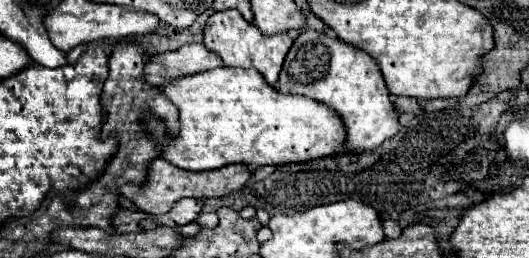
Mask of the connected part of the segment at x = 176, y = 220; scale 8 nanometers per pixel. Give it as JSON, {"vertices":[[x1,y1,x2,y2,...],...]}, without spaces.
{"vertices":[[182,199,172,207,170,213,164,215,164,225,168,225,168,227,188,225,198,217,202,207,204,207,202,199]]}

